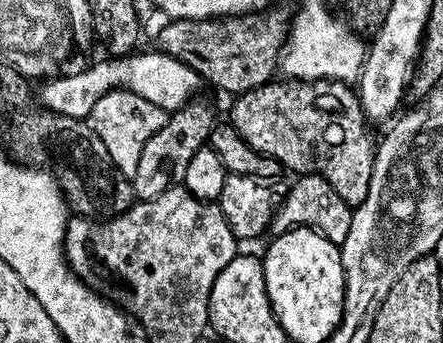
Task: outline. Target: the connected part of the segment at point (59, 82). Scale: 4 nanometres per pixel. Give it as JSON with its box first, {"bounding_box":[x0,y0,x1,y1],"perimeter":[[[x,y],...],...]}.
{"bounding_box":[40,49,203,120],"perimeter":[[[160,49],[152,50],[143,55],[130,53],[124,57],[104,57],[105,59],[99,60],[94,67],[89,67],[86,71],[77,71],[74,75],[58,74],[40,84],[40,106],[56,115],[88,120],[89,110],[95,105],[95,101],[99,101],[99,97],[112,91],[123,90],[151,101],[151,105],[159,105],[159,109],[167,113],[177,111],[196,96],[193,94],[203,86],[203,80],[195,69],[191,69],[191,65],[166,55]]]}

